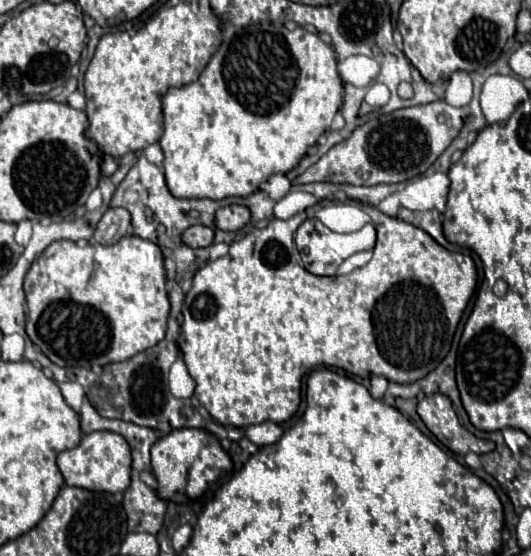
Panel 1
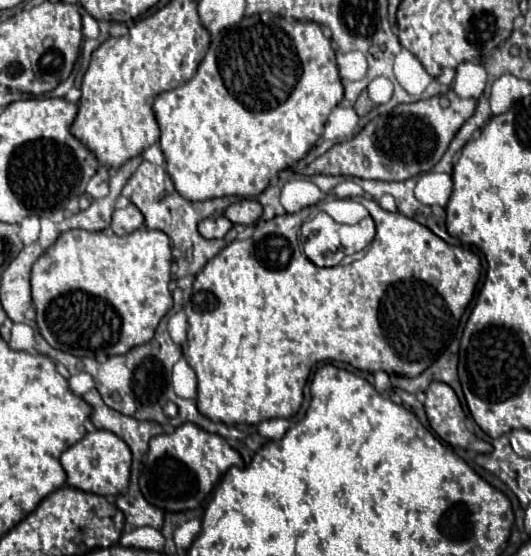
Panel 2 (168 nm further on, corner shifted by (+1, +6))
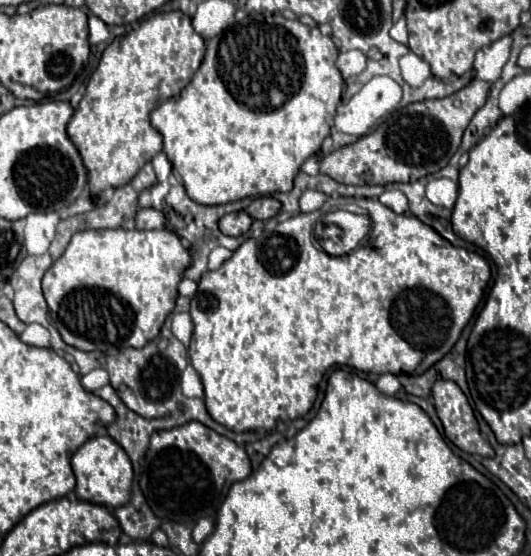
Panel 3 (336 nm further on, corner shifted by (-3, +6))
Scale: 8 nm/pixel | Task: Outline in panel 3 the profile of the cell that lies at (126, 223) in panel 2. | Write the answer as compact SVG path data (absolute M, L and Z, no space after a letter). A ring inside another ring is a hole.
M140 208L136 212L136 218L134 218L138 230L152 230L152 228L164 228L166 224L166 218L162 212L154 210L154 208Z

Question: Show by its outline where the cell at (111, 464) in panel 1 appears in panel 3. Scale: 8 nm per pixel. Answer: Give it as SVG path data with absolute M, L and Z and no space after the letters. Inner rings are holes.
M94 436L88 442L84 442L72 456L72 470L76 478L74 492L80 500L92 502L92 504L102 504L102 506L122 506L130 500L130 488L134 476L130 458L126 450L118 444L112 442L108 436Z

